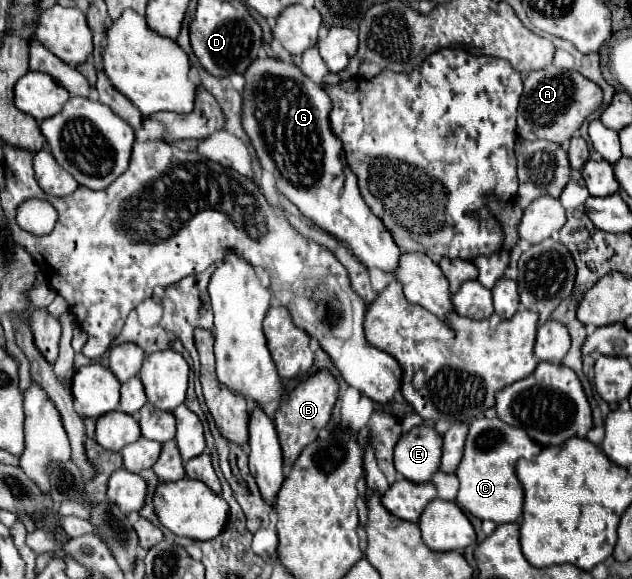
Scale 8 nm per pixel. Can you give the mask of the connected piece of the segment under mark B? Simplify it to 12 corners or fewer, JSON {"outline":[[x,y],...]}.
{"outline":[[323,368],[275,412],[285,464],[329,422],[339,384]]}

